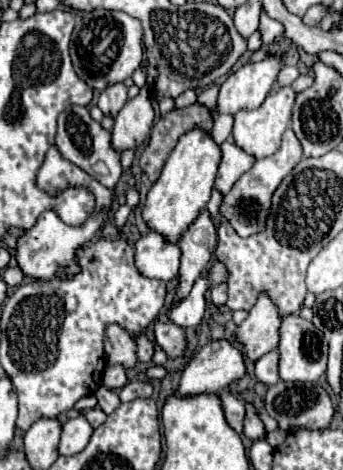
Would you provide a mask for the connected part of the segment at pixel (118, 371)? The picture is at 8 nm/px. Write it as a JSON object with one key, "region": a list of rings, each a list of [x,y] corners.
{"region":[[[114,364],[114,366],[106,366],[104,374],[102,374],[102,384],[106,388],[112,388],[112,390],[118,390],[126,384],[126,370],[120,366],[120,364]]]}

